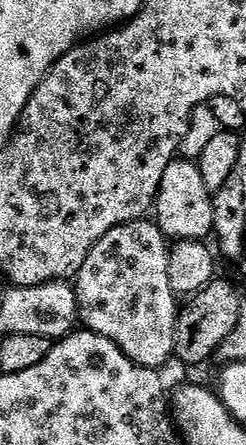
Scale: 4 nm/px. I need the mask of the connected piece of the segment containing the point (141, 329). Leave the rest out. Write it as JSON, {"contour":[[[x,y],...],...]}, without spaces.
{"contour":[[[146,218],[136,219],[134,223],[109,229],[109,233],[93,245],[85,257],[85,265],[81,265],[73,280],[79,302],[79,323],[86,330],[116,343],[134,363],[142,367],[163,369],[167,362],[172,362],[175,353],[175,323],[179,320],[180,308],[169,285],[168,250],[169,240],[158,223]]]}

